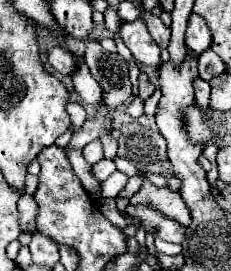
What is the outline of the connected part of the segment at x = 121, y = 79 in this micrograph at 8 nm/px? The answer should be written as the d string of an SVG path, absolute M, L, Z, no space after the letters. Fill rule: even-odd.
M88 40L84 62L104 88L104 102L110 110L118 108L132 96L128 64L120 54L110 54L100 46L98 40Z

